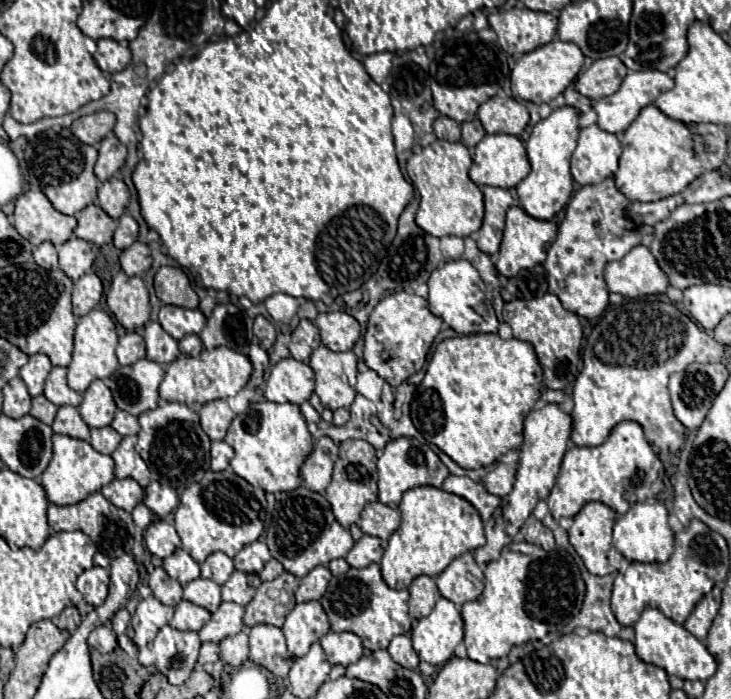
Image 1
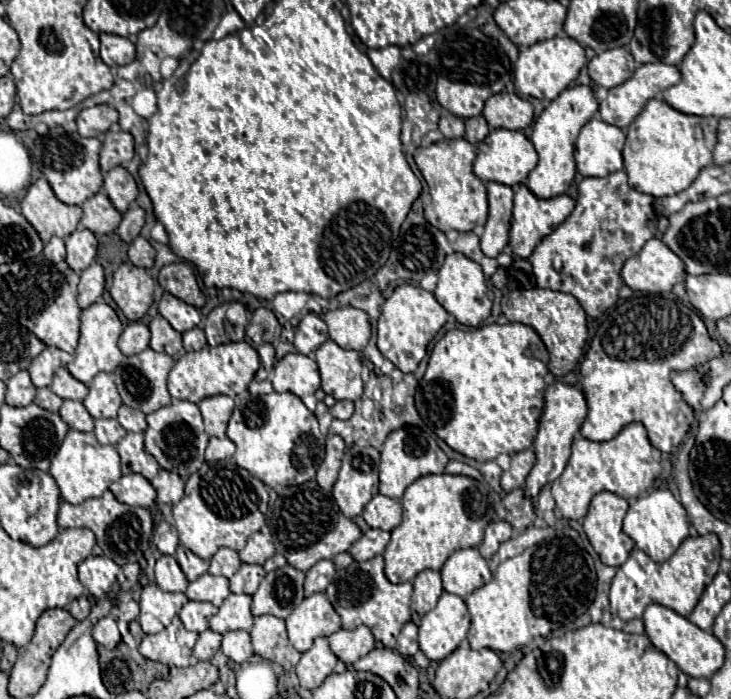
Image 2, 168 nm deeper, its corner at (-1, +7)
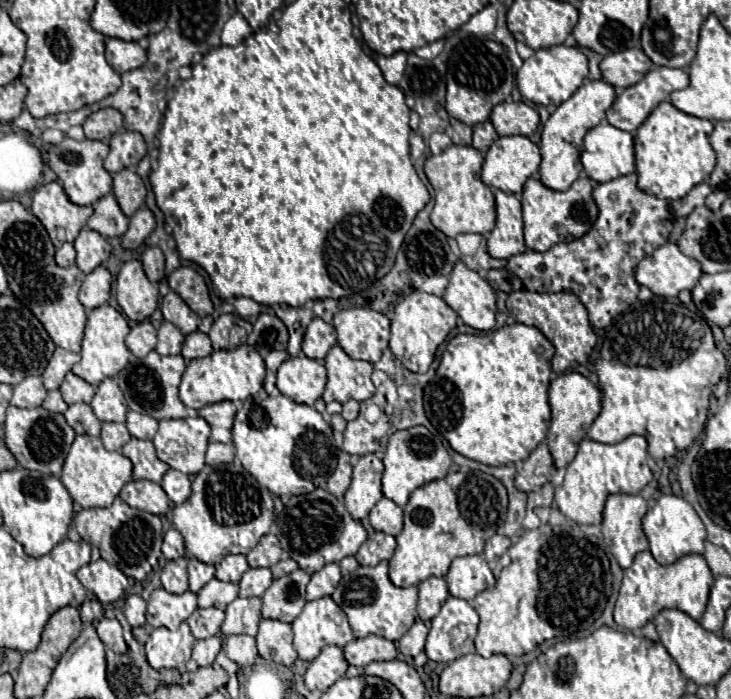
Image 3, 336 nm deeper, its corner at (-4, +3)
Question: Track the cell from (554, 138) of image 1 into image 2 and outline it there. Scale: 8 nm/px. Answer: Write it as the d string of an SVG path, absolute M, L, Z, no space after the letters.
M571 85L565 89L557 99L551 101L547 109L537 117L531 133L531 143L539 155L537 167L527 177L529 191L539 199L553 199L569 191L573 179L575 179L575 139L581 131L581 127L597 113L597 101L589 87L585 85Z

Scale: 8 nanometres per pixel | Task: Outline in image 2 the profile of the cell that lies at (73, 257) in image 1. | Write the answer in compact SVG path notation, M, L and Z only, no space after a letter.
M83 227L75 229L65 239L65 245L67 245L67 265L75 273L85 271L97 255L97 239L89 229L83 229Z

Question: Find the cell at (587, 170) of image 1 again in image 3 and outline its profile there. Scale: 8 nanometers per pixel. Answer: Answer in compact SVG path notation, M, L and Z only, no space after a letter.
M604 119L584 137L582 165L586 175L596 183L634 173L636 161L632 133L622 131Z

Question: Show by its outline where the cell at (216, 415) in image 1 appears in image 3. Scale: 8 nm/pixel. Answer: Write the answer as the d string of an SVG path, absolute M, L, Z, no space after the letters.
M232 401L206 405L198 411L198 415L206 419L206 423L212 427L212 433L210 433L212 443L216 441L232 443L232 425L234 425L234 415L236 415L236 407Z

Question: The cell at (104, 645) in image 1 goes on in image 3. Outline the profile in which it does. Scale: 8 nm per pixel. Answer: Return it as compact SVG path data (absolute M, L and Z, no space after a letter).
M116 619L98 621L96 631L98 631L98 637L102 639L102 643L106 647L110 647L112 651L116 651L116 653L126 653L128 651L126 643L124 643L124 637L122 637L122 627L120 627L120 623Z

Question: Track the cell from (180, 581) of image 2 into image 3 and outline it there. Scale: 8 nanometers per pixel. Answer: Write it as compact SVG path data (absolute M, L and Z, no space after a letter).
M186 557L176 561L168 561L162 569L162 587L170 593L184 593L188 591L188 573L186 573Z

